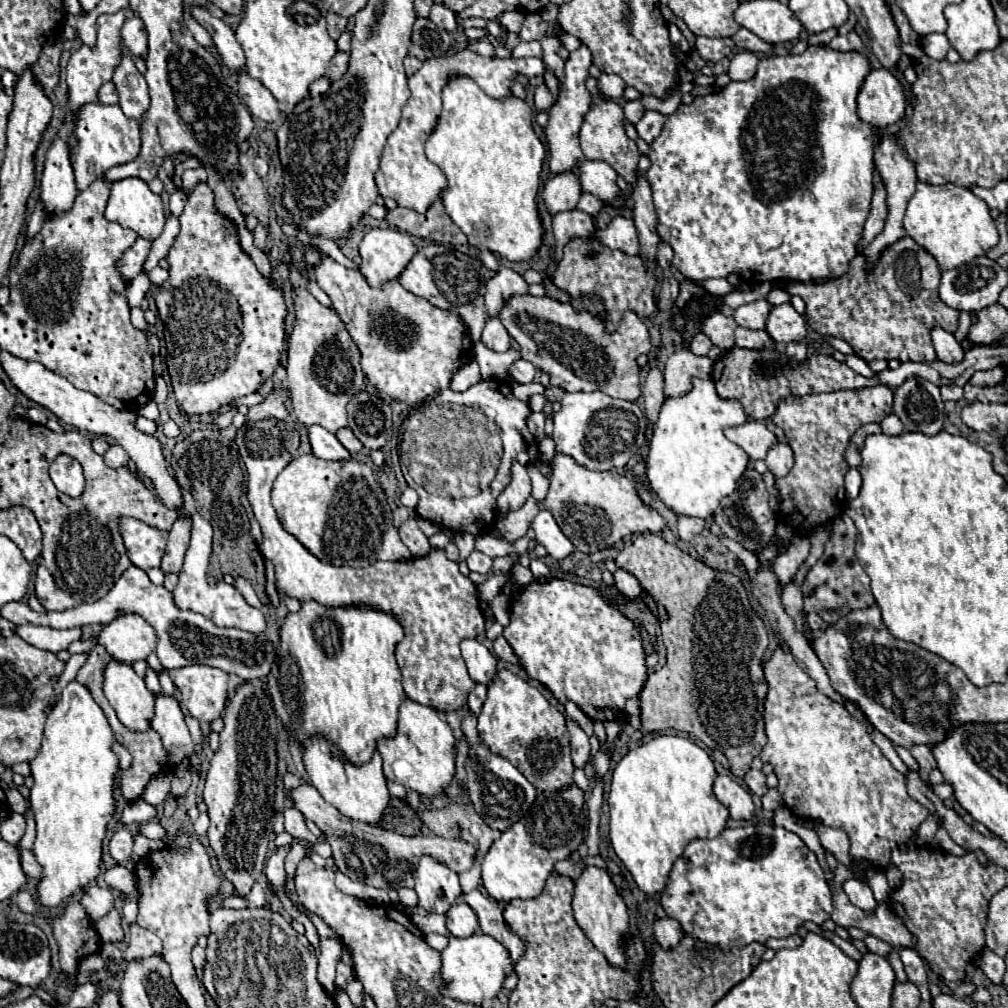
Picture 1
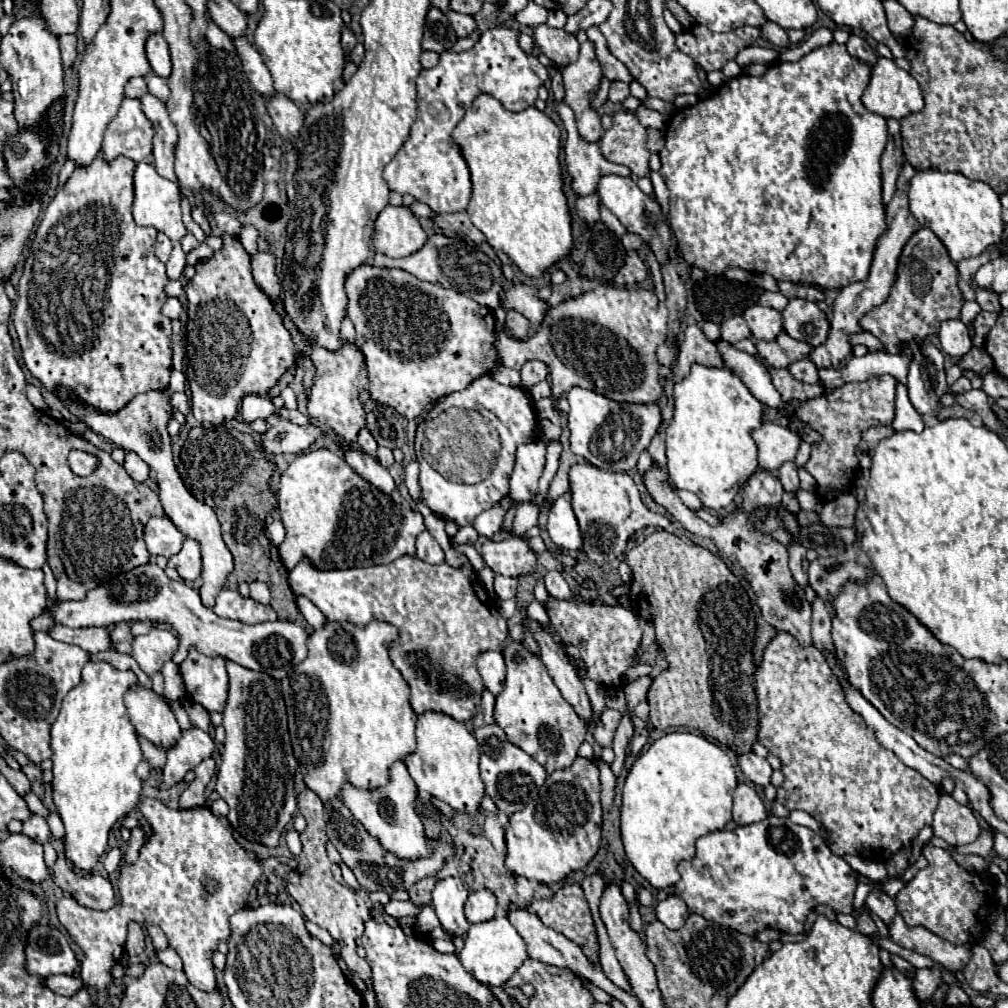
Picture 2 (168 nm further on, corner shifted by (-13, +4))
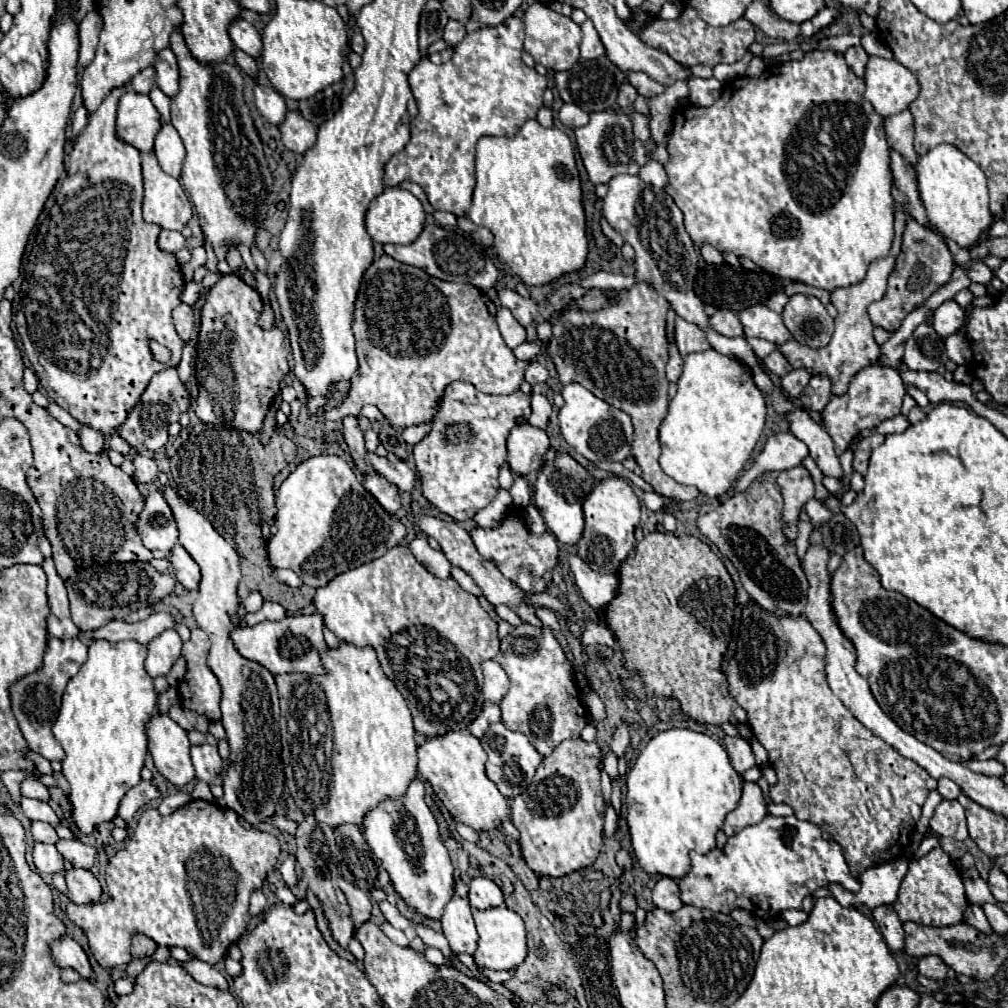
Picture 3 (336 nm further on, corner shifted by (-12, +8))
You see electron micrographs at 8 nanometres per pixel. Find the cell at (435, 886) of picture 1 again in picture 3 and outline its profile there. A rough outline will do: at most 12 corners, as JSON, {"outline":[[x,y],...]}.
{"outline":[[453,897],[441,919],[455,955],[475,953],[477,935],[467,899]]}

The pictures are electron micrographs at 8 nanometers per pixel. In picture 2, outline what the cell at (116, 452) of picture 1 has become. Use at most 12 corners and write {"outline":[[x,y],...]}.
{"outline":[[132,451],[126,453],[124,469],[134,481],[148,479],[150,467]]}

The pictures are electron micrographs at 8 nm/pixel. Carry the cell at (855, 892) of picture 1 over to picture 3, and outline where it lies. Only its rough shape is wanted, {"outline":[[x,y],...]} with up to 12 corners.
{"outline":[[891,905],[875,907],[879,931],[893,953],[905,951],[905,931]]}

